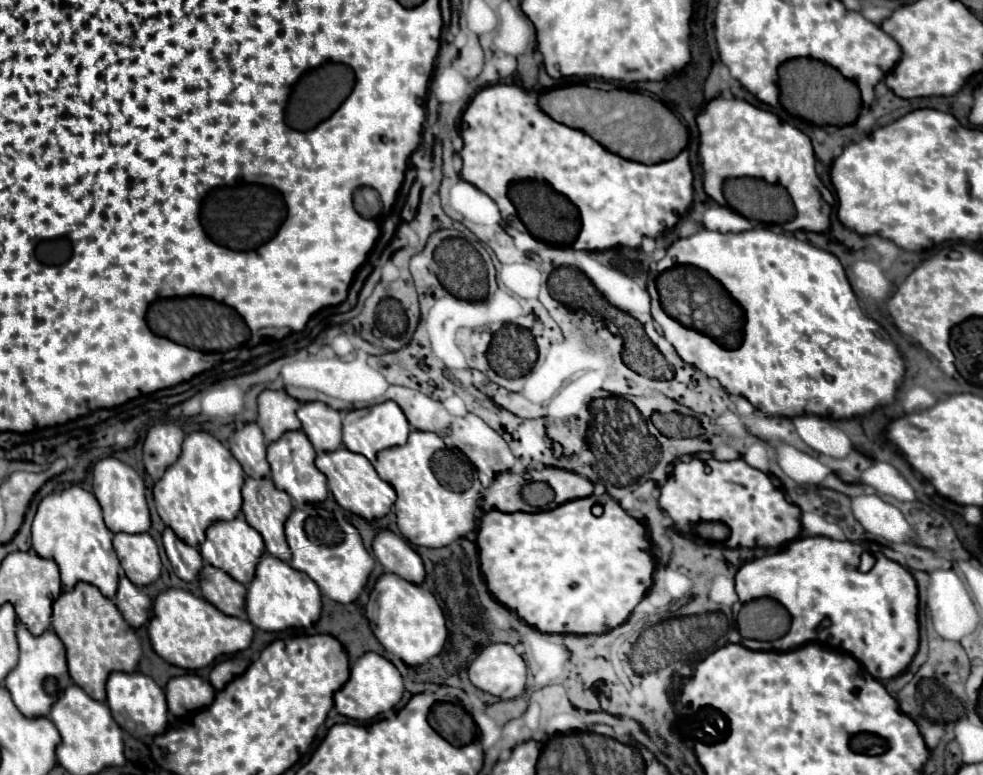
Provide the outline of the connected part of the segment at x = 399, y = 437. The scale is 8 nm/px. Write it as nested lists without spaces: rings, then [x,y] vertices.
[[[383,402],[371,408],[343,412],[343,444],[351,452],[363,454],[371,462],[375,460],[379,450],[391,446],[403,446],[407,442],[407,434],[409,434],[409,422],[395,402]]]

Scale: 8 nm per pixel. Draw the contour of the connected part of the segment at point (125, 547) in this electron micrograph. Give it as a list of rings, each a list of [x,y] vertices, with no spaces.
[[[125,534],[113,536],[113,548],[119,556],[125,576],[135,586],[147,586],[161,574],[161,560],[155,540],[149,534]]]

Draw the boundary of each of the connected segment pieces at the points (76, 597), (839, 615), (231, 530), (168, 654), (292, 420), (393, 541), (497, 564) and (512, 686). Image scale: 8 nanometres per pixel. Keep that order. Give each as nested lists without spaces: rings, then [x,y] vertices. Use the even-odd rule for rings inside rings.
[[[87,582],[75,584],[73,590],[63,592],[53,604],[53,630],[67,648],[69,676],[91,698],[99,702],[105,700],[105,682],[111,672],[137,670],[141,658],[141,644],[139,638],[133,634],[135,630],[123,620],[113,600],[105,598],[95,586]]]
[[[805,536],[775,554],[745,562],[735,574],[739,604],[767,596],[779,600],[793,618],[783,638],[773,642],[749,640],[747,648],[785,652],[807,642],[821,642],[831,650],[853,654],[875,680],[883,682],[901,674],[919,646],[917,584],[907,568],[883,554],[875,556],[877,562],[869,572],[857,572],[861,552],[863,548],[855,542]]]
[[[239,516],[229,522],[211,524],[207,528],[207,540],[215,544],[223,558],[223,570],[243,586],[249,586],[255,566],[265,550],[261,534]]]
[[[169,588],[155,598],[153,618],[149,624],[149,638],[153,650],[173,666],[187,670],[199,670],[215,662],[225,654],[245,650],[253,638],[253,626],[247,620],[223,616],[213,604],[193,596],[181,588]]]
[[[263,390],[257,400],[259,400],[257,424],[263,430],[267,442],[279,440],[283,432],[299,430],[296,411],[301,404],[295,398],[291,398],[285,390]]]
[[[379,530],[373,538],[373,554],[387,572],[395,572],[403,580],[421,584],[425,568],[421,556],[407,544],[405,538],[391,530]]]
[[[603,494],[601,498],[579,498],[579,500],[569,500],[561,506],[557,506],[555,510],[545,510],[545,512],[513,512],[513,514],[503,514],[499,510],[489,510],[479,524],[477,530],[477,550],[479,550],[479,562],[481,562],[481,576],[489,588],[489,592],[509,610],[513,610],[521,620],[525,620],[529,626],[537,628],[539,632],[545,634],[603,634],[619,624],[623,624],[629,614],[633,612],[633,608],[639,604],[639,600],[645,596],[645,592],[649,590],[649,586],[653,584],[651,576],[653,576],[653,554],[651,554],[651,546],[645,540],[645,526],[631,518],[609,494]],[[595,504],[603,504],[603,514],[601,516],[593,516],[591,508]]]
[[[489,644],[469,664],[469,680],[497,698],[511,700],[525,692],[527,668],[513,646]]]

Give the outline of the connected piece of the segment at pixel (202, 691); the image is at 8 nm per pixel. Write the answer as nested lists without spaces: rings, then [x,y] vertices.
[[[195,674],[175,676],[167,682],[165,688],[167,706],[173,716],[189,716],[191,712],[205,708],[215,698],[215,688],[211,688],[211,682],[203,680]]]

